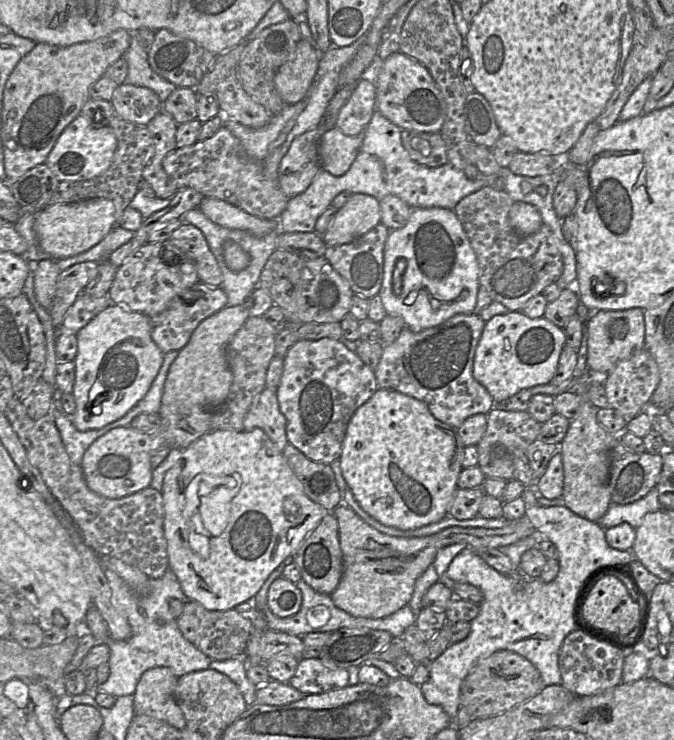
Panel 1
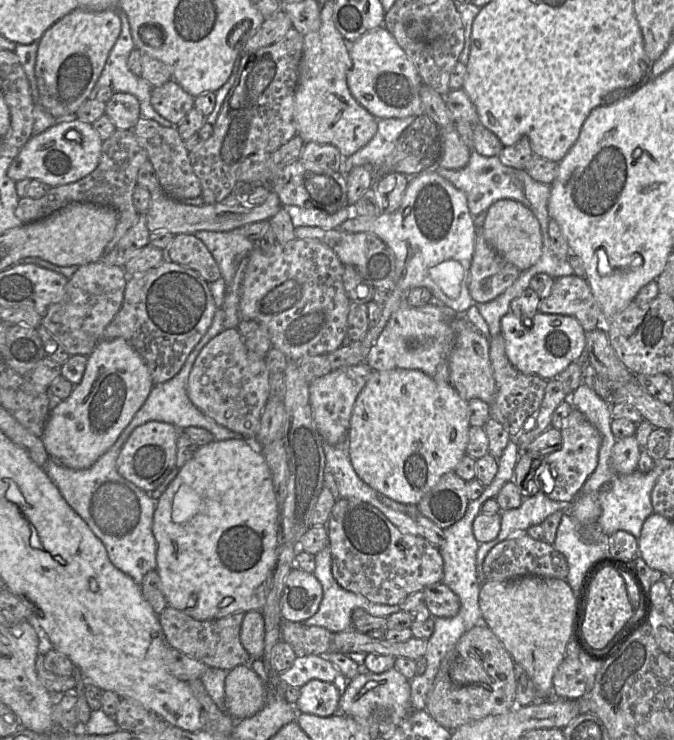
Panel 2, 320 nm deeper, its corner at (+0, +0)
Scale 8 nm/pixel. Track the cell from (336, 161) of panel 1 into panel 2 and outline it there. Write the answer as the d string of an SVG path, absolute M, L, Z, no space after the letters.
M385 26L371 29L350 43L350 58L351 67L347 72L349 90L372 115L383 119L424 114L420 97L422 79L413 62Z

